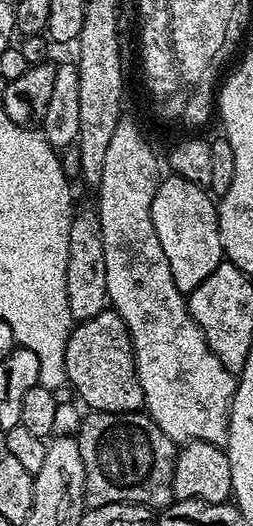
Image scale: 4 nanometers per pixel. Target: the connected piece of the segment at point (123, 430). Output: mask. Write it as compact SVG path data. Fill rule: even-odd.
M141 412L85 413L76 431L80 458L84 462L86 508L109 504L142 504L161 510L175 503L172 490L176 444L156 426L152 417Z

